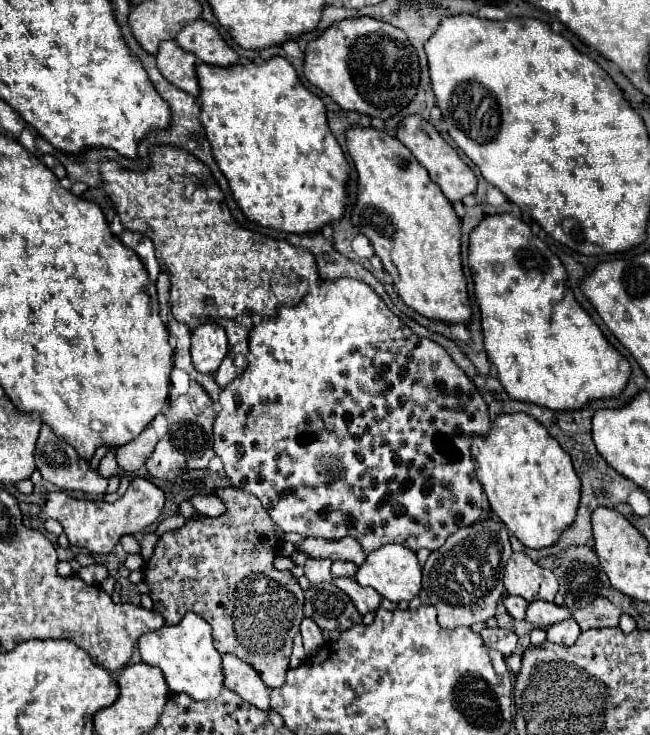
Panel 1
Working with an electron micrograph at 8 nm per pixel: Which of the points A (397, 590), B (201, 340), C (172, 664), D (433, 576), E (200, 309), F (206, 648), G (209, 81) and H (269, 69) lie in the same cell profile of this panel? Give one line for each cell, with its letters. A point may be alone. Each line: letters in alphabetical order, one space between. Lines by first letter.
A
B
C F
D
E
G H

